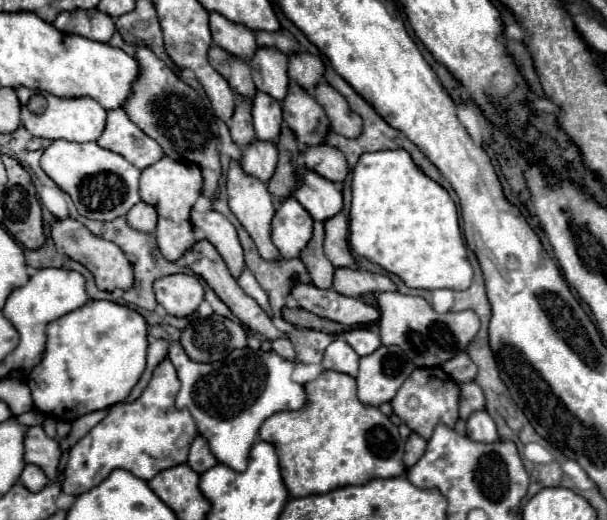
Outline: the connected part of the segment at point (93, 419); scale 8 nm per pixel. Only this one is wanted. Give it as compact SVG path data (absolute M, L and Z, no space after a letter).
M103 409L103 411L93 411L93 413L87 413L87 415L83 415L83 417L79 417L77 421L73 421L73 429L71 429L71 433L69 433L69 437L67 439L61 439L61 449L65 451L65 449L69 449L73 443L77 443L87 431L91 431L103 417L107 415L107 411Z

